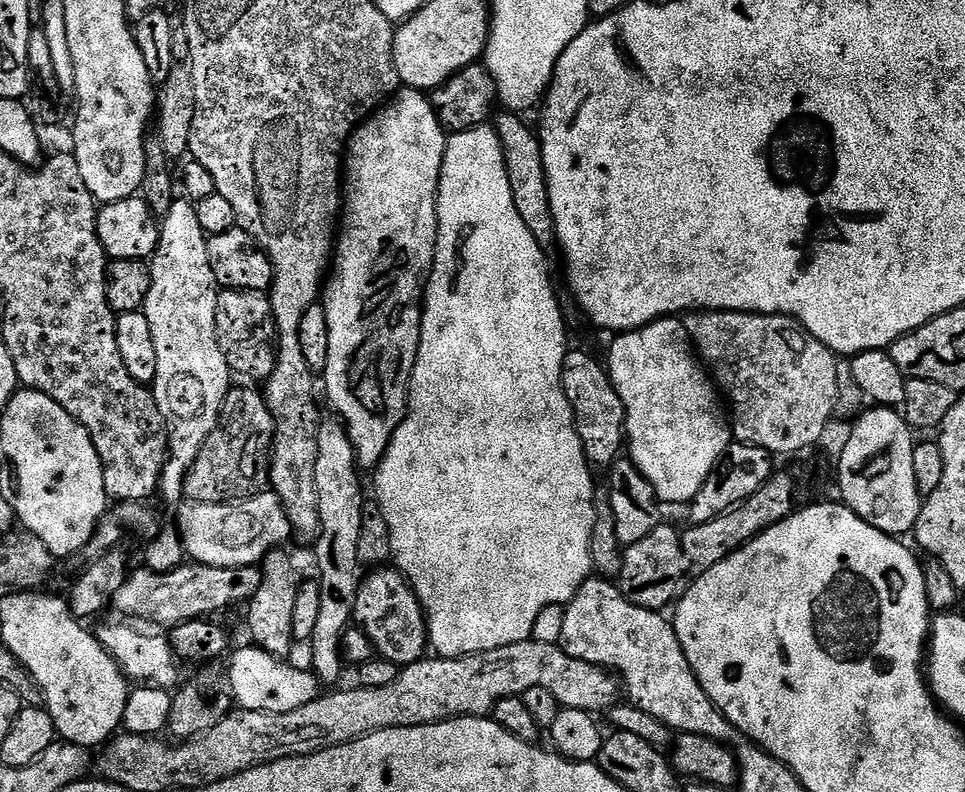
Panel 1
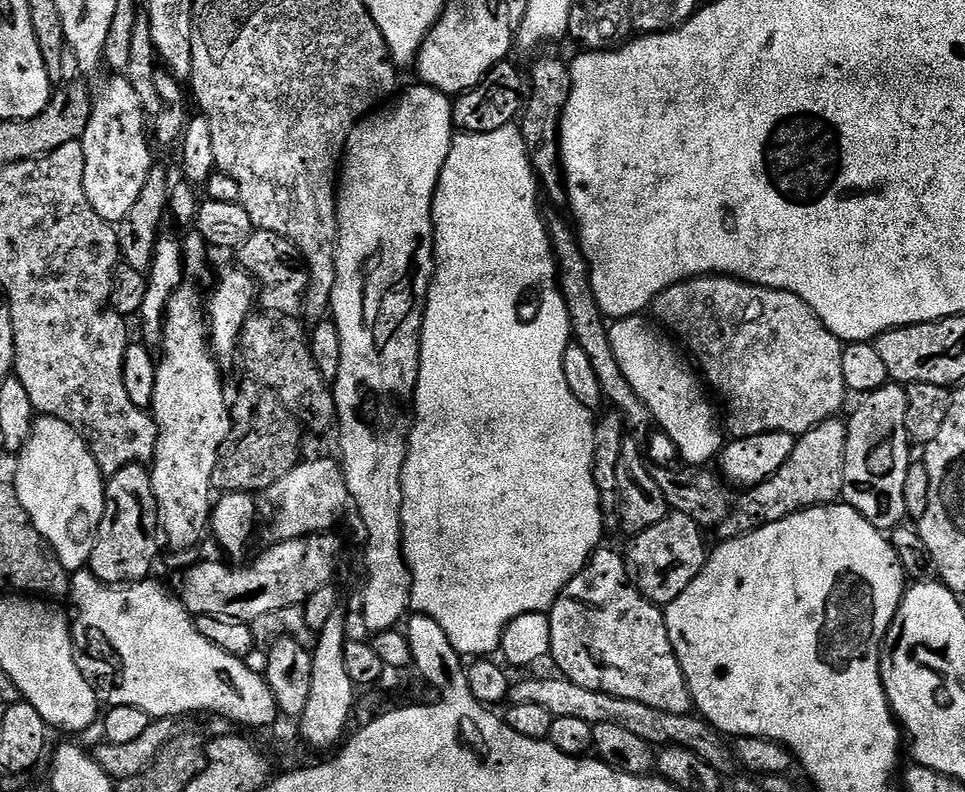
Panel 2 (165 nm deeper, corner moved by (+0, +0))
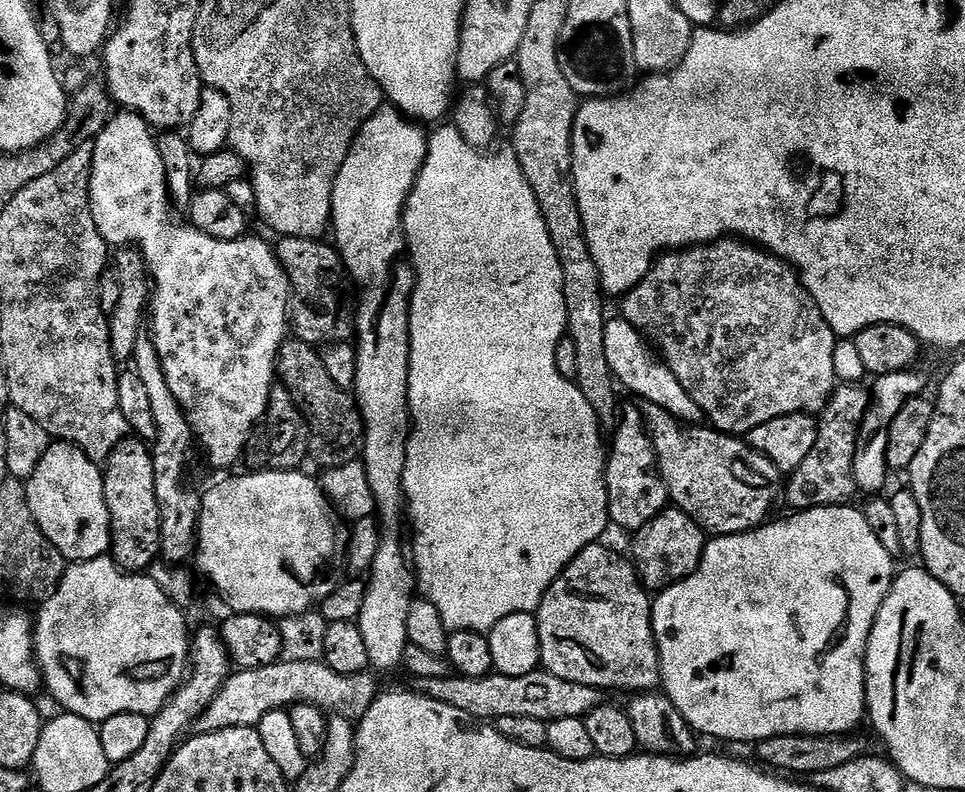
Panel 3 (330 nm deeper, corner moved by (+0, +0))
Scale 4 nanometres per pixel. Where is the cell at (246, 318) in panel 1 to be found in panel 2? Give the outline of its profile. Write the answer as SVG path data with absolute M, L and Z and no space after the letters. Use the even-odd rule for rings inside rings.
M257 311L249 316L244 329L240 331L240 343L238 345L238 357L244 363L244 368L249 372L255 383L266 386L280 399L293 416L300 421L305 429L312 432L328 432L337 427L336 399L332 397L332 389L329 381L322 378L318 366L314 366L314 358L310 354L308 345L309 333L305 325L295 316L283 316L273 312Z

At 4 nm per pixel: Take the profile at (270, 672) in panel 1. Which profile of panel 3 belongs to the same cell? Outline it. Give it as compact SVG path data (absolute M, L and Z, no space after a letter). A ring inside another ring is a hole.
M103 555L97 560L69 563L64 569L64 575L47 593L47 596L48 601L41 606L40 613L34 616L32 642L36 649L36 662L42 677L43 691L45 693L48 691L52 695L54 703L61 704L64 707L61 709L65 713L81 716L93 722L103 722L106 718L114 718L114 714L142 714L151 718L164 709L164 703L175 694L177 688L180 687L180 681L184 679L190 667L190 628L188 632L187 626L184 625L184 612L168 600L166 594L150 575L123 571L117 567L116 561Z

